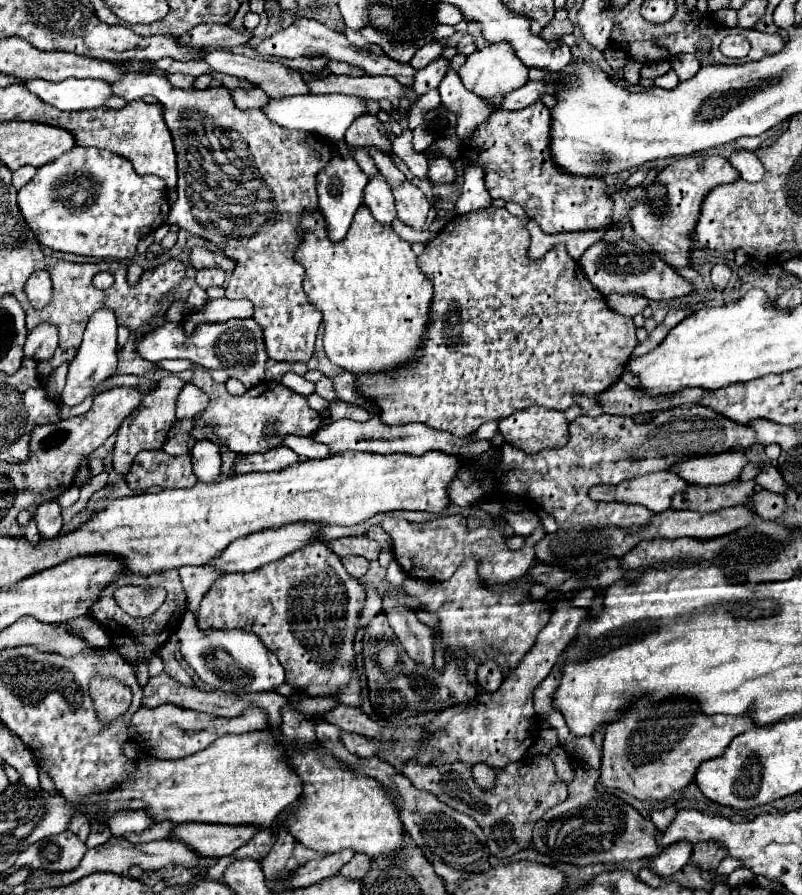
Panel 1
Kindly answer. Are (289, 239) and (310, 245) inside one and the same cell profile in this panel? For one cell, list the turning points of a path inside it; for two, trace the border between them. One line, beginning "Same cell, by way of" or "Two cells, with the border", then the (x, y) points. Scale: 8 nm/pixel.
Two cells, with the border (304, 215), (297, 225), (298, 230), (303, 232), (303, 236), (299, 247), (295, 251), (294, 258), (300, 266), (303, 266), (305, 272)

